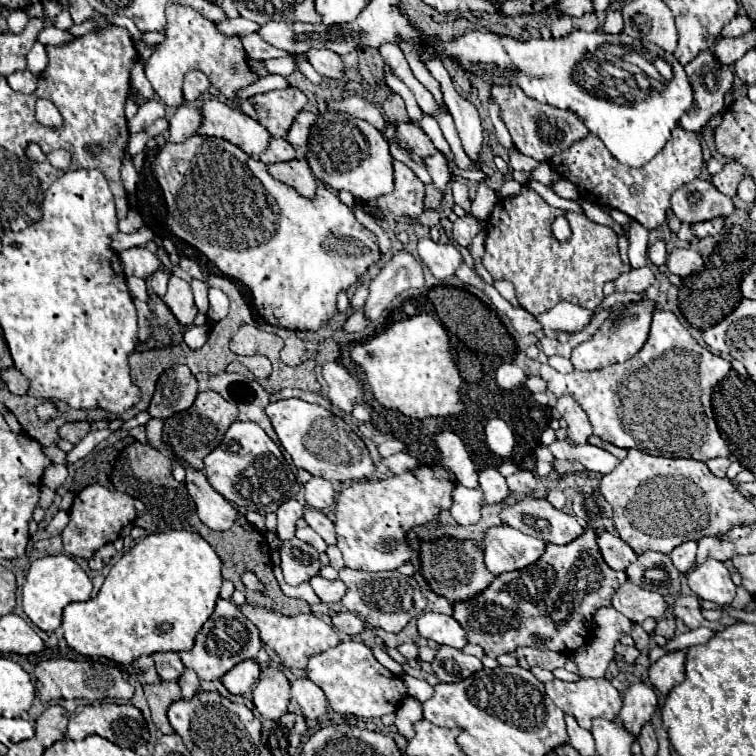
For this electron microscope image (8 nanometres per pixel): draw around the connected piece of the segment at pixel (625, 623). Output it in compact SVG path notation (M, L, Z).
M613 606L599 608L593 616L595 639L571 654L581 678L601 678L613 660L615 642L633 630L633 622L619 614Z

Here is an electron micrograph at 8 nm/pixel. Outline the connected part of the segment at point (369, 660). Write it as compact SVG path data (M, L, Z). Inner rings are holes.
M347 640L325 650L323 654L311 656L307 676L325 692L329 706L339 714L381 718L389 712L395 712L399 702L407 696L403 680L383 668L361 640Z

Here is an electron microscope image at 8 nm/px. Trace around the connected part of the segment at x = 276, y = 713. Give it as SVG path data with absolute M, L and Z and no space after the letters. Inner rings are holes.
M269 664L261 670L259 682L253 690L253 704L263 718L279 720L289 706L289 680L281 668Z

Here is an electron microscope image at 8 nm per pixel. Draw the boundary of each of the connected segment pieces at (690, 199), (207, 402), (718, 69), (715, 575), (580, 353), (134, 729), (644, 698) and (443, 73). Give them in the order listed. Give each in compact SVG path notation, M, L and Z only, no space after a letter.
M693 180L671 196L671 210L681 222L705 222L717 216L729 216L735 212L733 200L721 192L715 192L715 186L707 180Z
M199 392L197 400L193 402L193 406L185 412L179 412L171 418L165 420L165 428L163 428L163 438L167 444L171 444L175 448L175 452L179 456L183 456L193 468L203 470L203 458L219 446L225 430L237 420L237 410L235 406L231 406L231 402L227 402L223 396L219 396L217 392Z
M703 50L693 58L685 72L693 86L695 102L693 108L681 118L681 126L691 132L701 132L701 128L725 108L723 96L733 84L733 72L727 64L721 64L711 50Z
M707 558L687 572L687 586L701 598L719 606L727 606L735 598L735 584L723 562Z
M647 298L629 302L629 304L615 304L611 308L609 318L603 322L603 326L587 342L579 344L573 350L571 362L573 362L575 370L599 370L599 368L611 366L615 362L625 362L625 360L633 358L647 342L653 312L655 312L655 300L647 300Z
M101 702L101 704L87 704L87 706L77 706L77 710L69 716L69 728L67 728L67 738L69 740L83 740L91 734L103 736L109 742L121 746L121 748L135 748L137 744L145 744L147 736L147 724L143 720L141 710L137 710L131 704L115 704L115 702Z
M635 682L623 694L623 704L625 706L619 712L619 718L625 728L637 736L641 726L651 720L651 714L657 706L655 690L645 682Z
M429 58L425 62L425 66L431 72L431 76L441 84L443 102L455 120L455 126L457 126L457 132L467 156L471 160L477 160L477 154L479 154L481 142L483 142L483 128L481 128L481 118L479 118L477 108L455 92L453 80L447 74L447 70L439 58Z

